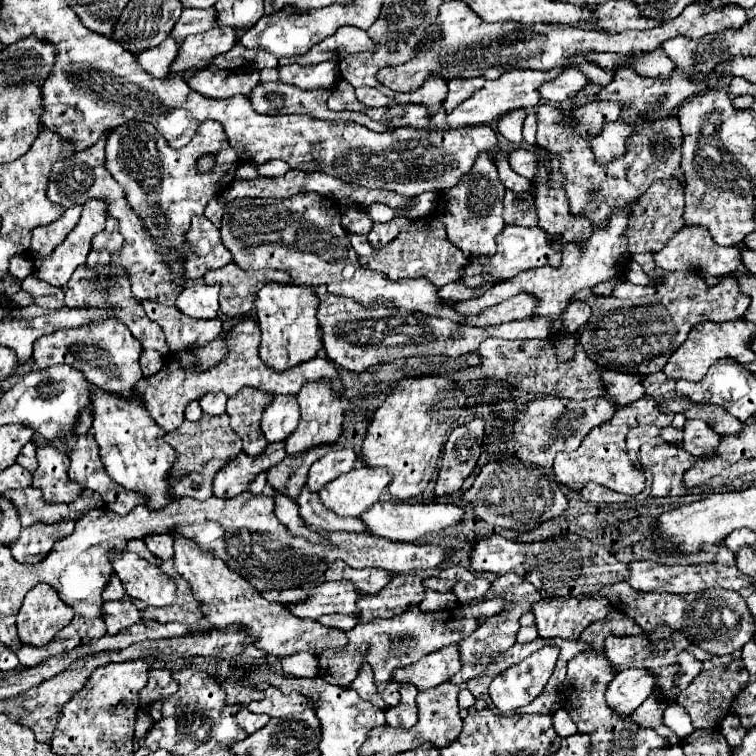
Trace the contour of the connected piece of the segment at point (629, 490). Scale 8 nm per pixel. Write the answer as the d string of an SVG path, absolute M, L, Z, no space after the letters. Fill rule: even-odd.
M643 397L631 405L619 407L617 413L611 417L611 421L589 431L589 435L579 445L579 449L575 449L573 453L559 453L555 457L555 465L553 465L555 477L571 489L581 489L589 481L595 481L599 485L605 485L605 487L619 491L619 493L625 493L625 495L641 493L645 489L645 475L629 461L625 437L627 437L627 431L637 427L637 425L661 423L659 417L661 417L661 409L659 409L657 401L651 397Z

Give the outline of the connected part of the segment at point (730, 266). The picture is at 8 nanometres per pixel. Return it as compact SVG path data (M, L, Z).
M685 227L675 237L659 251L653 255L655 265L665 269L665 271L693 271L693 269L705 269L707 273L713 275L729 275L735 273L737 267L741 265L741 253L739 247L721 247L717 245L707 229L701 227Z

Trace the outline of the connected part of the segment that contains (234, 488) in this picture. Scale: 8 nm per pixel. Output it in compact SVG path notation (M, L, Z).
M273 443L267 445L267 449L257 457L247 457L245 453L237 455L229 465L221 469L221 473L215 475L213 481L213 493L221 499L237 497L237 493L243 493L249 489L249 481L257 477L257 473L269 471L273 465L281 463L285 459L285 445Z

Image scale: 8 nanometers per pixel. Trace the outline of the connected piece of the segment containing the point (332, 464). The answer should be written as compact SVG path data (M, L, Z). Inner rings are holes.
M341 449L341 451L329 451L327 455L323 455L319 461L313 463L309 477L307 477L307 485L319 493L319 489L323 485L327 485L329 481L337 479L339 475L351 471L355 467L355 453L351 449Z

